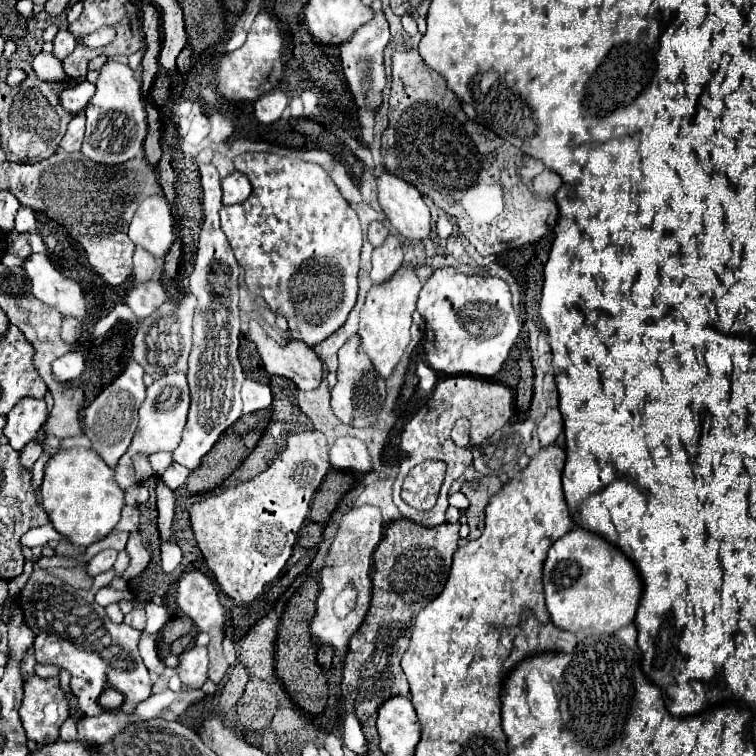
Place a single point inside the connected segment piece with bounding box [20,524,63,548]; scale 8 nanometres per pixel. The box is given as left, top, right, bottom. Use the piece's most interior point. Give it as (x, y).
(35, 536)

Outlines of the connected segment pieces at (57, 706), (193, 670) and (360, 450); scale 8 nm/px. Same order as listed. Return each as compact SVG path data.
M32 676L24 680L20 720L28 740L34 740L36 744L56 742L60 726L68 716L68 702L56 678L44 680Z
M190 648L184 654L180 654L178 664L178 676L182 684L190 688L202 688L202 684L208 680L208 654L206 648Z
M352 436L338 438L330 450L330 464L336 470L354 470L354 474L370 474L374 470L368 446Z

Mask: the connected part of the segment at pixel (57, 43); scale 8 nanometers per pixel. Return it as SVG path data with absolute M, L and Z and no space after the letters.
M60 30L60 32L56 34L56 38L54 38L52 44L54 44L52 54L54 54L58 60L64 60L66 56L70 56L70 52L74 52L74 48L76 48L76 38L70 36L68 30Z

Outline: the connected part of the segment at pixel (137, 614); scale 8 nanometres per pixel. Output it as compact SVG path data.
M134 608L130 614L124 616L124 622L136 630L144 630L146 624L146 612L142 608Z

